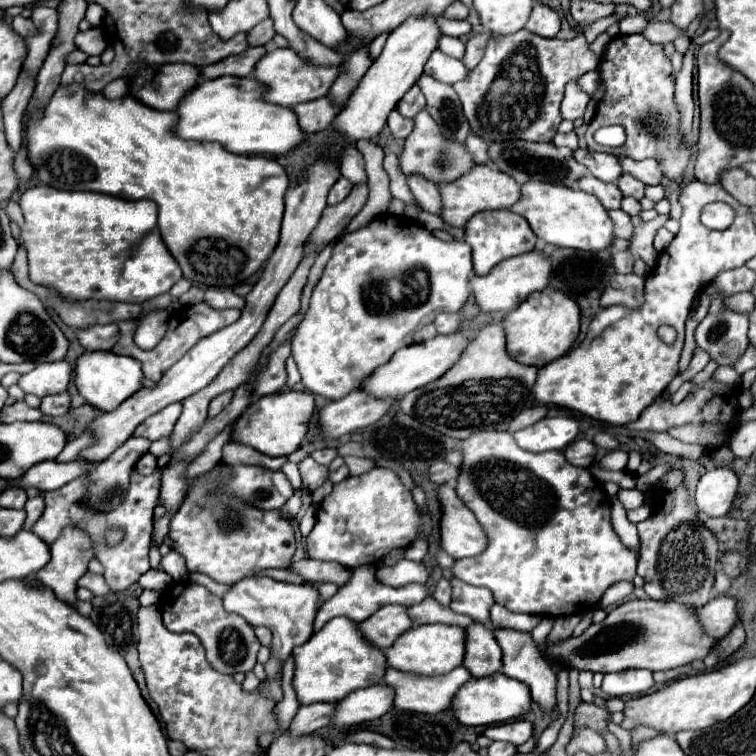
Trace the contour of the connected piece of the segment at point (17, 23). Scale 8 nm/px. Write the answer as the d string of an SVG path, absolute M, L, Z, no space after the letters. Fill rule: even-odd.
M17 15L17 17L13 17L13 21L11 21L11 27L21 35L21 37L27 37L27 35L35 35L37 33L37 29L35 29L35 25L29 21L29 19L25 19L25 17L21 17L21 15Z

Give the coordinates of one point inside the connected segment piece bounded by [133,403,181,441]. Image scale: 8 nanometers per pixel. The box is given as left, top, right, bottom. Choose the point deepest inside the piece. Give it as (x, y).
(158, 426)

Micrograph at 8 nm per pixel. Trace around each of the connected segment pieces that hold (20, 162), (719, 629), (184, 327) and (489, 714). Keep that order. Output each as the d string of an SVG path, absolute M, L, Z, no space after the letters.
M21 147L21 151L19 151L17 157L15 157L15 171L17 171L17 175L19 175L19 183L27 181L27 179L31 177L31 173L33 173L31 163L27 161L27 151L25 151L25 147Z
M719 595L699 609L699 619L711 637L725 637L741 619L741 609L735 597Z
M205 301L203 303L197 303L197 305L189 305L189 307L183 307L183 311L171 315L169 319L169 329L165 333L165 339L151 351L145 351L145 349L139 349L133 341L133 335L135 335L135 329L137 329L137 321L123 321L123 325L119 325L119 341L117 345L111 349L111 353L117 353L117 355L127 355L127 357L133 357L133 359L139 359L143 363L143 373L147 379L151 381L159 381L161 375L171 367L175 365L199 339L235 323L237 319L241 317L241 309L213 309L209 307Z
M495 673L483 679L471 679L467 685L459 689L459 695L453 699L453 711L455 717L463 725L493 725L493 723L505 723L511 719L517 719L525 715L531 709L531 693L527 693L527 685L521 681L505 677L505 673Z

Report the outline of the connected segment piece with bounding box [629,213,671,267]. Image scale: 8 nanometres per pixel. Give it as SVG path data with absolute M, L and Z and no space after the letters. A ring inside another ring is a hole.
M657 215L655 219L651 221L643 221L635 227L635 233L633 237L629 239L629 251L633 255L637 255L639 259L643 259L649 267L655 267L657 265L657 251L653 247L653 237L655 233L671 219L671 215Z

